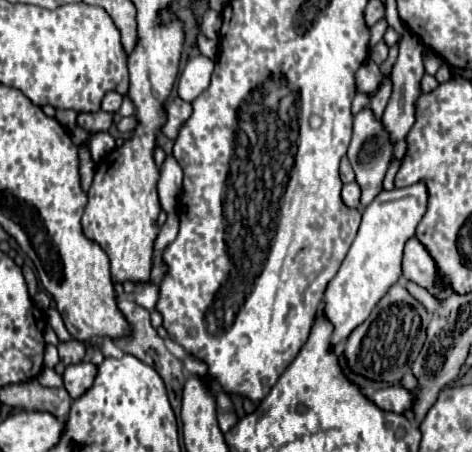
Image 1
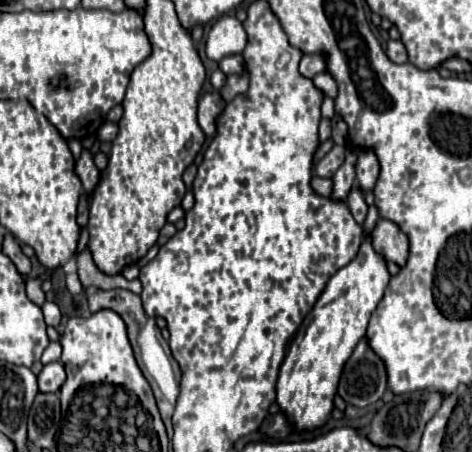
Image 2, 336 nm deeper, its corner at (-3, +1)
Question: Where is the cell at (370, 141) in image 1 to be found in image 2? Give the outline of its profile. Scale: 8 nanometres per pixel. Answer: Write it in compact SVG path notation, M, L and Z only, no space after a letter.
M358 186L352 188L352 192L350 192L346 204L348 204L348 208L350 208L354 220L356 220L358 224L362 224L364 218L366 218L366 210L368 210L368 206L366 206L364 196L362 196L362 190L358 190Z

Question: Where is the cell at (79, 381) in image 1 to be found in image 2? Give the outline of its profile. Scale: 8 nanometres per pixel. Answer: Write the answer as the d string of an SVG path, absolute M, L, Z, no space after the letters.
M50 362L38 374L38 388L40 392L58 392L64 380L66 380L64 366L60 362Z

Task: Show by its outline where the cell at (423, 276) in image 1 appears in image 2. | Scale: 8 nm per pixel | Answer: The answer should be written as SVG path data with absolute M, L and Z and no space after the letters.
M378 218L378 222L376 222L376 226L374 226L370 236L372 236L374 250L384 260L392 260L398 266L406 264L406 258L408 258L408 238L406 238L406 234L402 234L402 230L392 220Z

